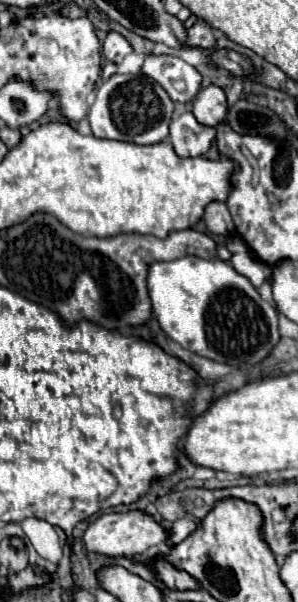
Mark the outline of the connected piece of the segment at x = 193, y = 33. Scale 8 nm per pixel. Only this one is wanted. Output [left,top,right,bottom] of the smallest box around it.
[183,22,215,50]

